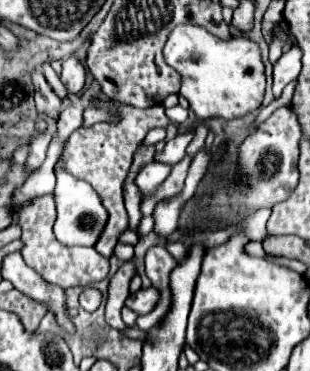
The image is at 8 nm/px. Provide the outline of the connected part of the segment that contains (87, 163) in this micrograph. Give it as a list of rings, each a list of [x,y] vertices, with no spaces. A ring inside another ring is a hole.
[[[92,98],[92,104],[102,110],[116,110],[120,114],[120,120],[118,122],[98,122],[90,128],[78,128],[68,138],[64,154],[60,156],[58,164],[64,166],[64,170],[68,170],[72,176],[88,182],[96,190],[100,200],[104,202],[104,208],[108,210],[108,226],[104,226],[104,234],[100,234],[94,250],[104,254],[106,258],[110,258],[114,252],[118,234],[128,226],[128,216],[126,216],[124,198],[122,198],[122,184],[132,166],[132,156],[134,156],[138,144],[144,140],[144,136],[150,130],[168,128],[170,120],[168,120],[166,108],[162,104],[156,104],[146,110],[140,110],[140,108],[122,104],[122,102],[114,102],[114,100],[100,100],[100,98]]]

